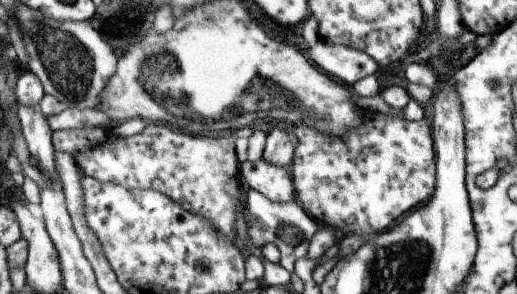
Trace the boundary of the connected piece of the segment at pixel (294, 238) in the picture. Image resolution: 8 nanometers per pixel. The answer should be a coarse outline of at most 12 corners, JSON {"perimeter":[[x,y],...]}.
{"perimeter":[[251,188],[250,244],[281,250],[294,272],[321,223],[298,202],[280,204]]}

